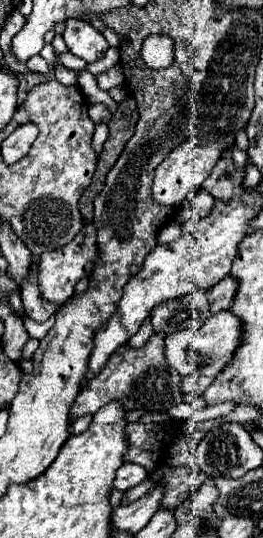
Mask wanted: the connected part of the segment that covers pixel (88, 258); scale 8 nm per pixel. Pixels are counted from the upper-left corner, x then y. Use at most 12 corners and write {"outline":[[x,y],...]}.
{"outline":[[96,228],[40,256],[42,300],[68,302],[92,272]]}

